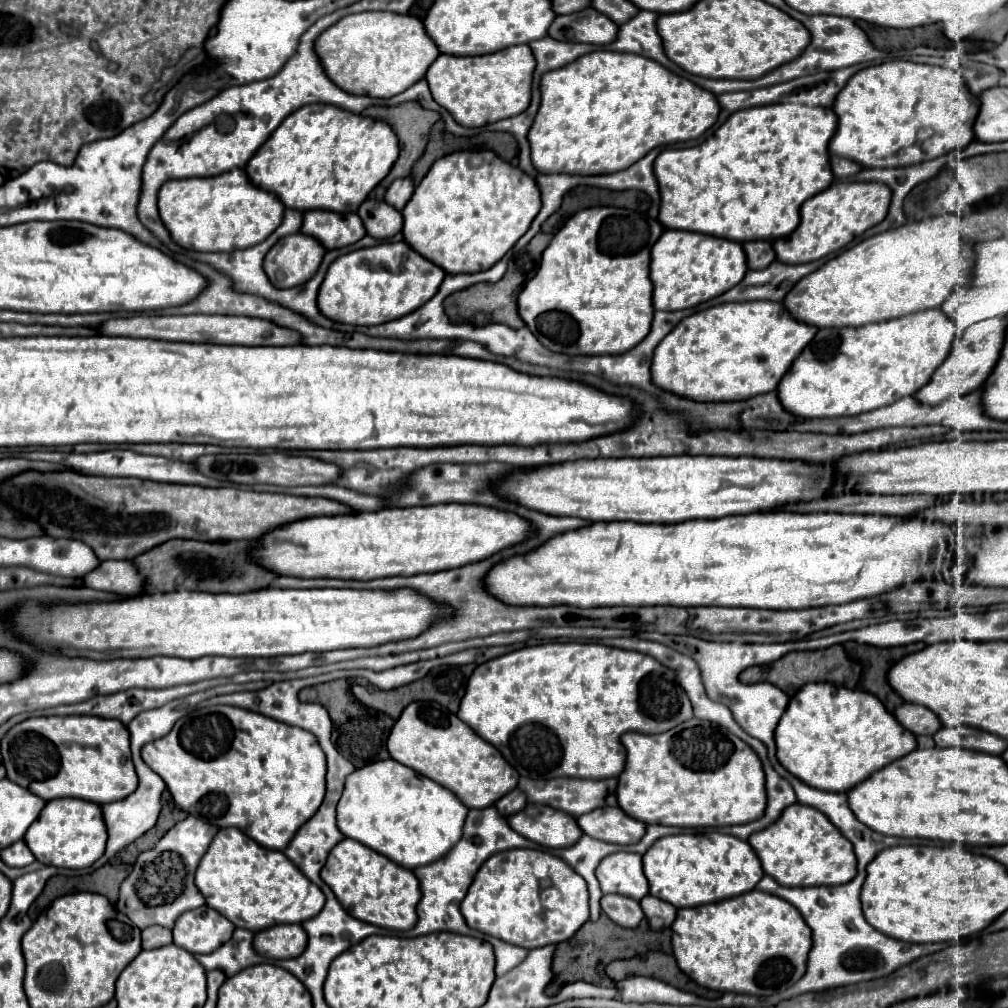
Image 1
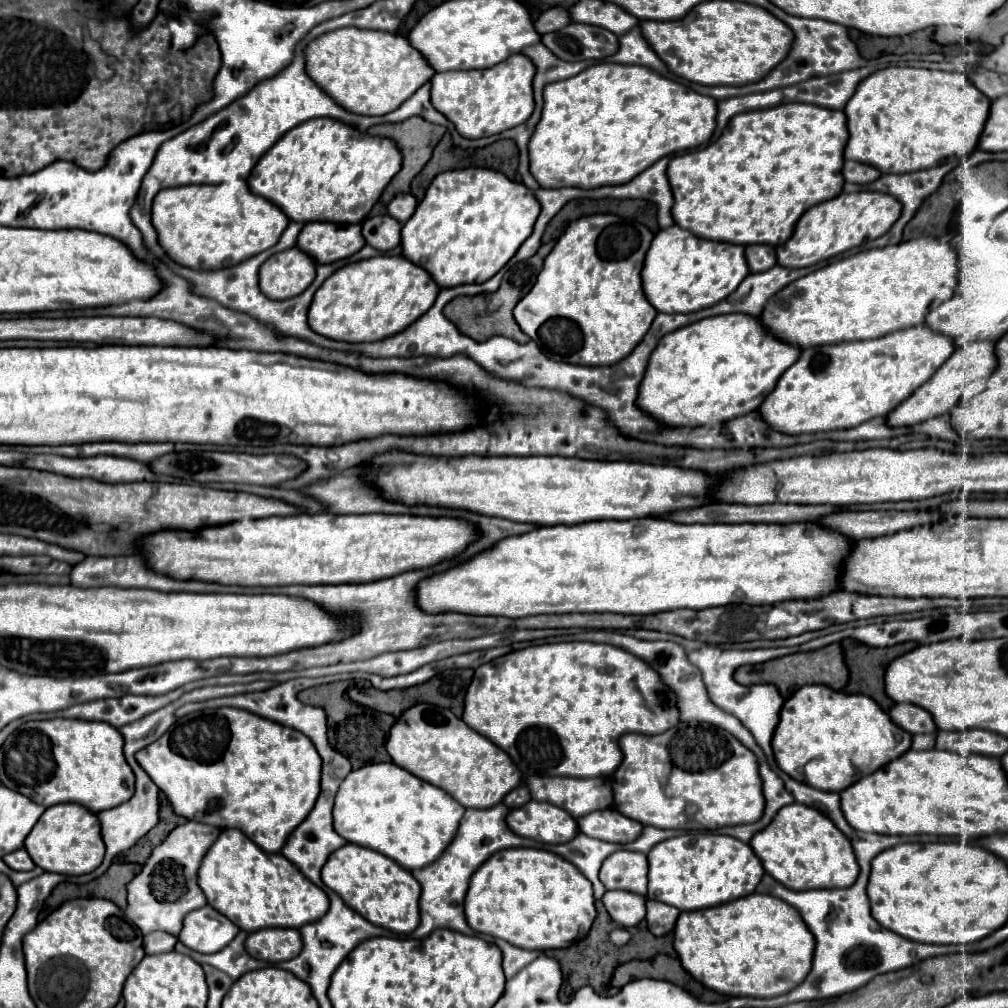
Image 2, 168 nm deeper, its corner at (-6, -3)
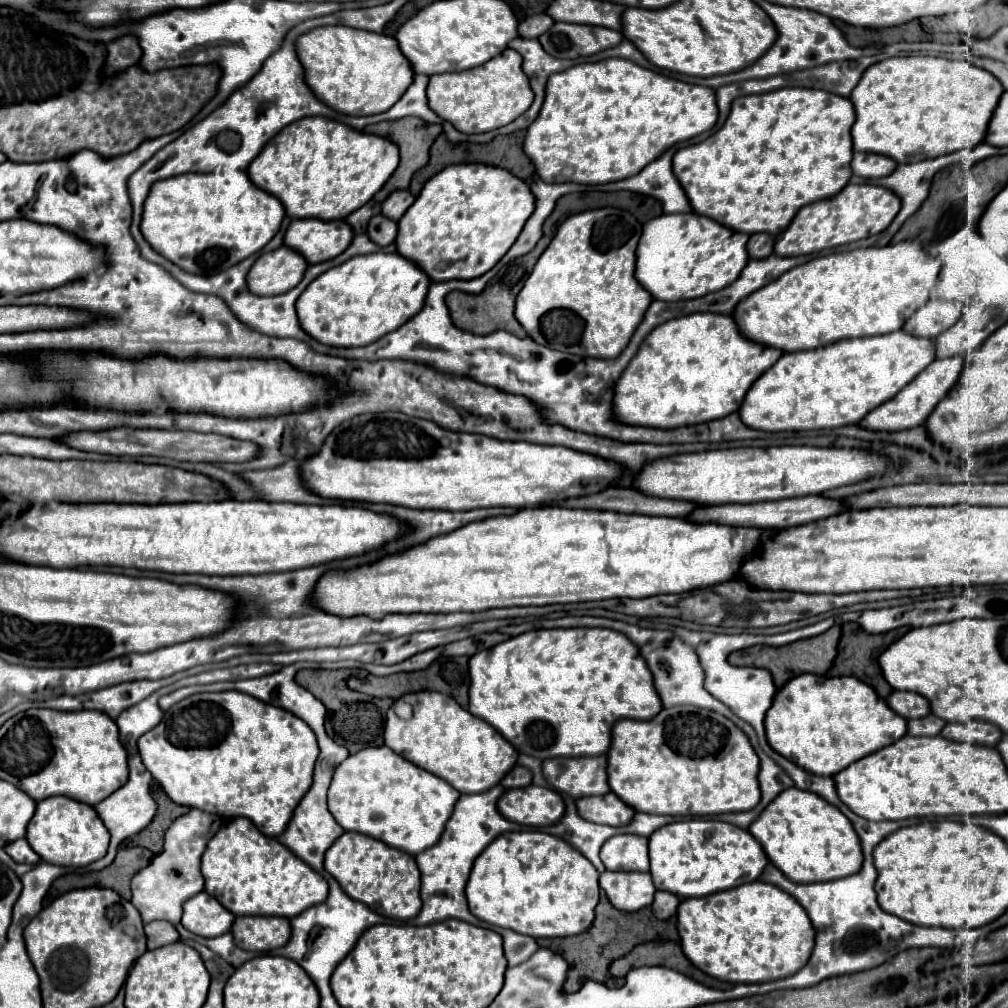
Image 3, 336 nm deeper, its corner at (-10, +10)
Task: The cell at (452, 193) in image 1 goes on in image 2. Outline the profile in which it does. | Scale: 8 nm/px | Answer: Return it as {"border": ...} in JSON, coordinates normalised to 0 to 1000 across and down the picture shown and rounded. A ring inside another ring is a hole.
{"border":[[[483,167],[439,171],[424,187],[412,214],[400,222],[398,248],[404,258],[422,266],[438,286],[479,282],[527,234],[535,208],[537,204],[529,190],[497,171]]]}

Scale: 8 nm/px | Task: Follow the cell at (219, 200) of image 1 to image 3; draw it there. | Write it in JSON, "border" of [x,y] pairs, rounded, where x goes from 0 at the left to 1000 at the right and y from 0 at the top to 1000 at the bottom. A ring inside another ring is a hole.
{"border":[[[225,168],[225,173],[219,172],[182,172],[176,176],[168,176],[156,180],[148,195],[144,199],[140,229],[144,237],[174,263],[189,269],[193,273],[211,273],[223,269],[225,265],[245,257],[247,253],[259,249],[277,229],[283,207],[277,197],[265,193],[265,189],[253,186],[245,171],[241,168]]]}

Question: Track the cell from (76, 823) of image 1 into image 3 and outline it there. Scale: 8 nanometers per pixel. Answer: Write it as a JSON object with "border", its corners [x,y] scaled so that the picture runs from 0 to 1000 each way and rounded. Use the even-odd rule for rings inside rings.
{"border":[[[47,791],[37,797],[37,805],[27,820],[27,834],[43,854],[66,860],[82,860],[106,846],[108,824],[102,820],[96,805],[68,791]]]}

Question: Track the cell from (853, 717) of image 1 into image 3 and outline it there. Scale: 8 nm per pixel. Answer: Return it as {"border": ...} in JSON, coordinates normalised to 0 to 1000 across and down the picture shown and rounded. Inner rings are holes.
{"border":[[[797,668],[775,682],[759,711],[761,735],[777,751],[809,769],[830,769],[844,757],[900,729],[900,713],[888,709],[866,682],[850,672]]]}

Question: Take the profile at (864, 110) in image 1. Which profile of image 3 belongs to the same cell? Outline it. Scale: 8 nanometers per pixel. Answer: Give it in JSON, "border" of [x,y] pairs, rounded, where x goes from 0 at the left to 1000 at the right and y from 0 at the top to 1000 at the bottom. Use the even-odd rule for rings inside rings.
{"border":[[[914,55],[872,61],[856,72],[856,78],[842,96],[850,112],[844,130],[846,148],[880,154],[890,162],[965,148],[975,140],[993,92],[993,82],[981,70],[961,61]]]}

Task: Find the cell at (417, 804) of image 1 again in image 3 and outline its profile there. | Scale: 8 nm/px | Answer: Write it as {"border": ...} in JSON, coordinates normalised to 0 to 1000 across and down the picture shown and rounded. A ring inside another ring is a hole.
{"border":[[[364,741],[346,749],[330,767],[326,803],[342,824],[372,830],[414,848],[436,834],[457,787],[434,769],[406,757],[386,741]]]}

